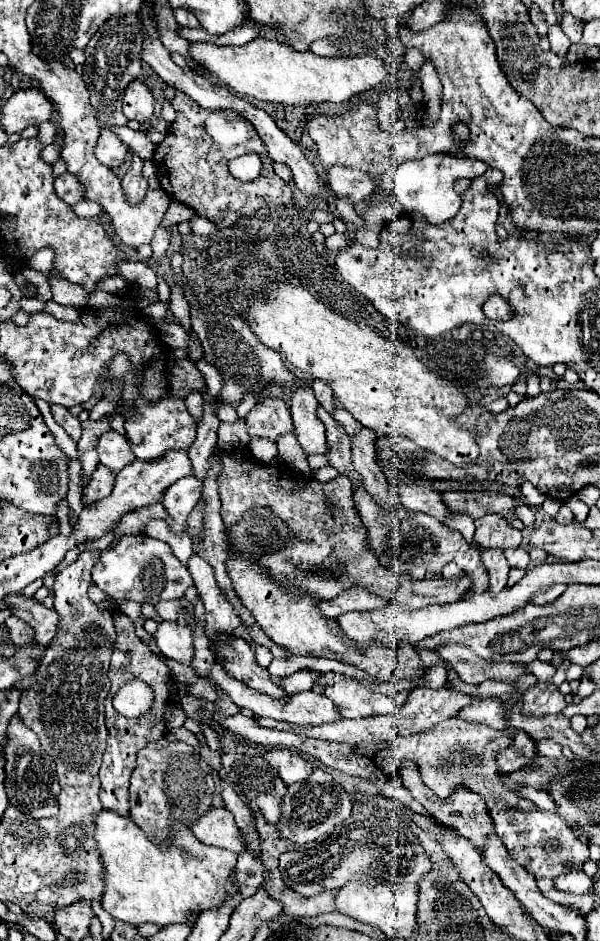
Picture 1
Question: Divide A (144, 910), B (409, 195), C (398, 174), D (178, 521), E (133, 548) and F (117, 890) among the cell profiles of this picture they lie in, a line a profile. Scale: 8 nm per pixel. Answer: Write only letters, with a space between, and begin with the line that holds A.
A F
B C
D
E

